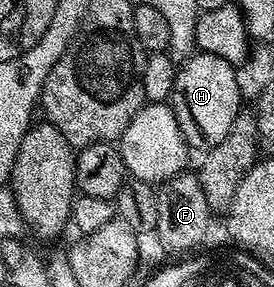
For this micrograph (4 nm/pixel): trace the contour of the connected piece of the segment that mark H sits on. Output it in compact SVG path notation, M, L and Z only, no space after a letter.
M195 52L178 65L174 84L172 108L180 123L186 144L194 151L216 147L232 131L242 105L242 89L238 86L235 66L229 65L220 55Z

